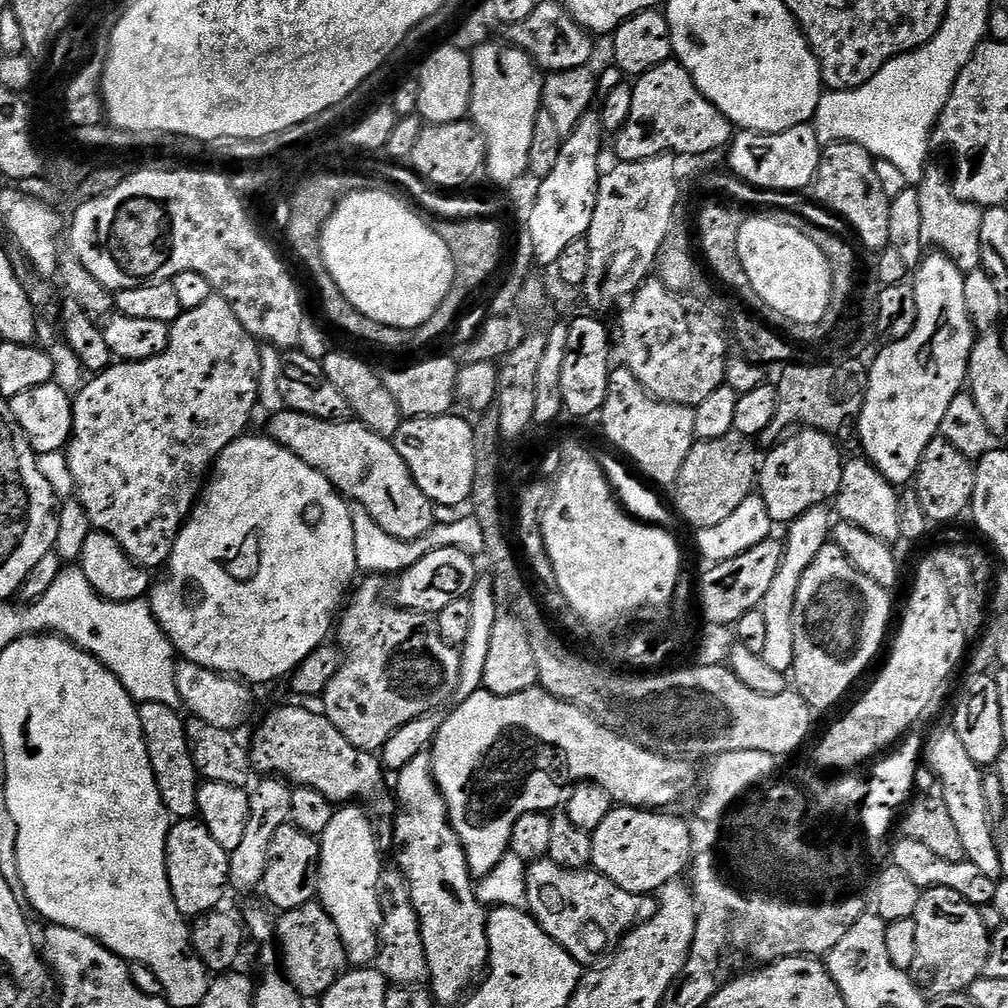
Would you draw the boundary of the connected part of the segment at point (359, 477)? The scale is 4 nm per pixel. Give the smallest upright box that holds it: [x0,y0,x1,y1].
[266,412,437,542]

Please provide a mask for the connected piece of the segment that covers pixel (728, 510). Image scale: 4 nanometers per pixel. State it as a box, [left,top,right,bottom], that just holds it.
[672,430,762,530]

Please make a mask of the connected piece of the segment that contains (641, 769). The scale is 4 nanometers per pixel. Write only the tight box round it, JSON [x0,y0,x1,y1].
[430,686,696,878]

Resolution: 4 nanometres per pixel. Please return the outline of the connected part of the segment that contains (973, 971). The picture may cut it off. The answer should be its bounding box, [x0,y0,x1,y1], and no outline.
[910,888,992,998]

